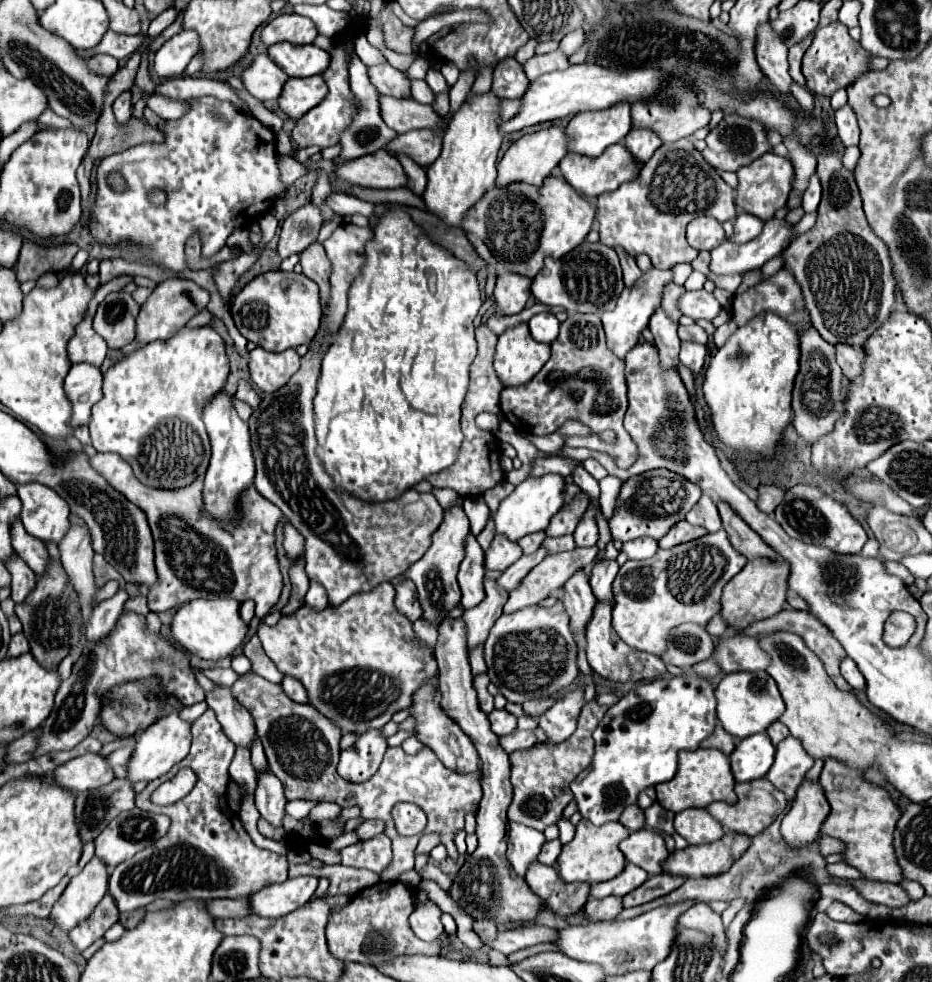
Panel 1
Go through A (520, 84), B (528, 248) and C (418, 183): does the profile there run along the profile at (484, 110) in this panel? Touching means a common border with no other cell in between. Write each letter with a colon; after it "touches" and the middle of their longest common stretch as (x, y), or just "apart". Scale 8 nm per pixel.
A: touches (496, 94)
B: touches (473, 206)
C: touches (427, 181)

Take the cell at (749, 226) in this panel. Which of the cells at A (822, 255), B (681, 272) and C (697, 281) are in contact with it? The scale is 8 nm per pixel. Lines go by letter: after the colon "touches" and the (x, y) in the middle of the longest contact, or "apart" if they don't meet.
A: apart
B: apart
C: apart

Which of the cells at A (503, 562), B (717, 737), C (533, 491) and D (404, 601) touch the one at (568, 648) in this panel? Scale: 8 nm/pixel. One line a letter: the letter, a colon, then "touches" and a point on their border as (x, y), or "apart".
A: apart
B: apart
C: apart
D: apart

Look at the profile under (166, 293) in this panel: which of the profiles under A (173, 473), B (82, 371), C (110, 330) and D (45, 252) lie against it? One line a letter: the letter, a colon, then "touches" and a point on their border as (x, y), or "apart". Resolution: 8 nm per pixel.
A: touches (161, 339)
B: apart
C: touches (135, 324)
D: apart

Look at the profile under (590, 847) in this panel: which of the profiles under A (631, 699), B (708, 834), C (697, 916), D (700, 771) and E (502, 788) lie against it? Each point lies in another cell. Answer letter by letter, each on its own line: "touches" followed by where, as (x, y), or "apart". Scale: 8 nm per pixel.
A: touches (601, 823)
B: apart
C: apart
D: apart
E: apart

